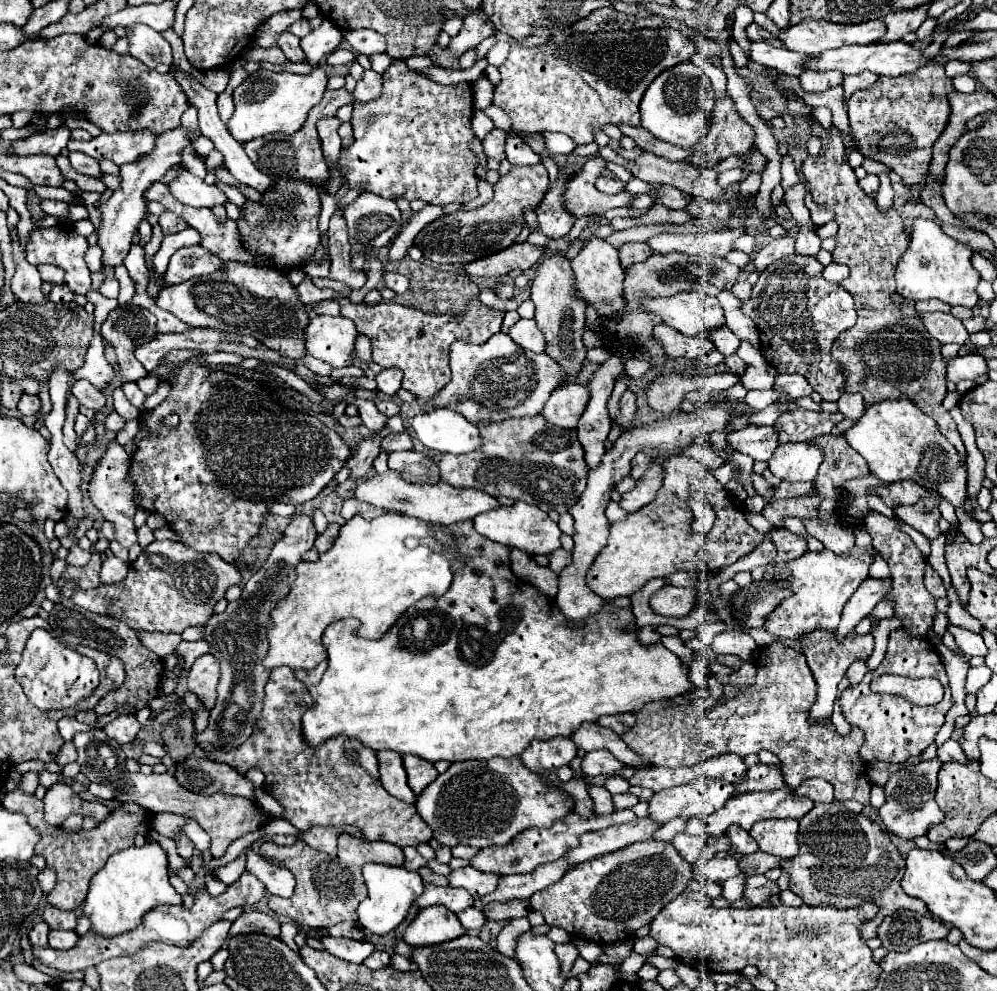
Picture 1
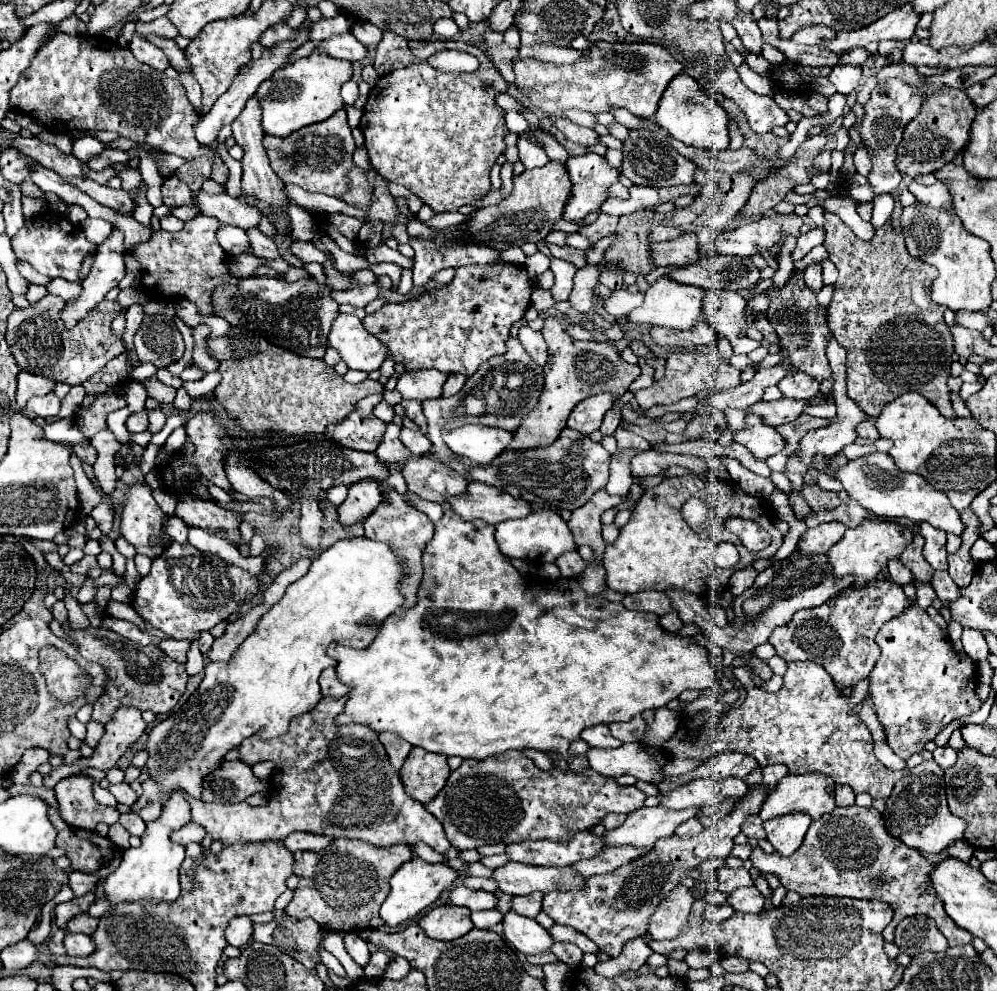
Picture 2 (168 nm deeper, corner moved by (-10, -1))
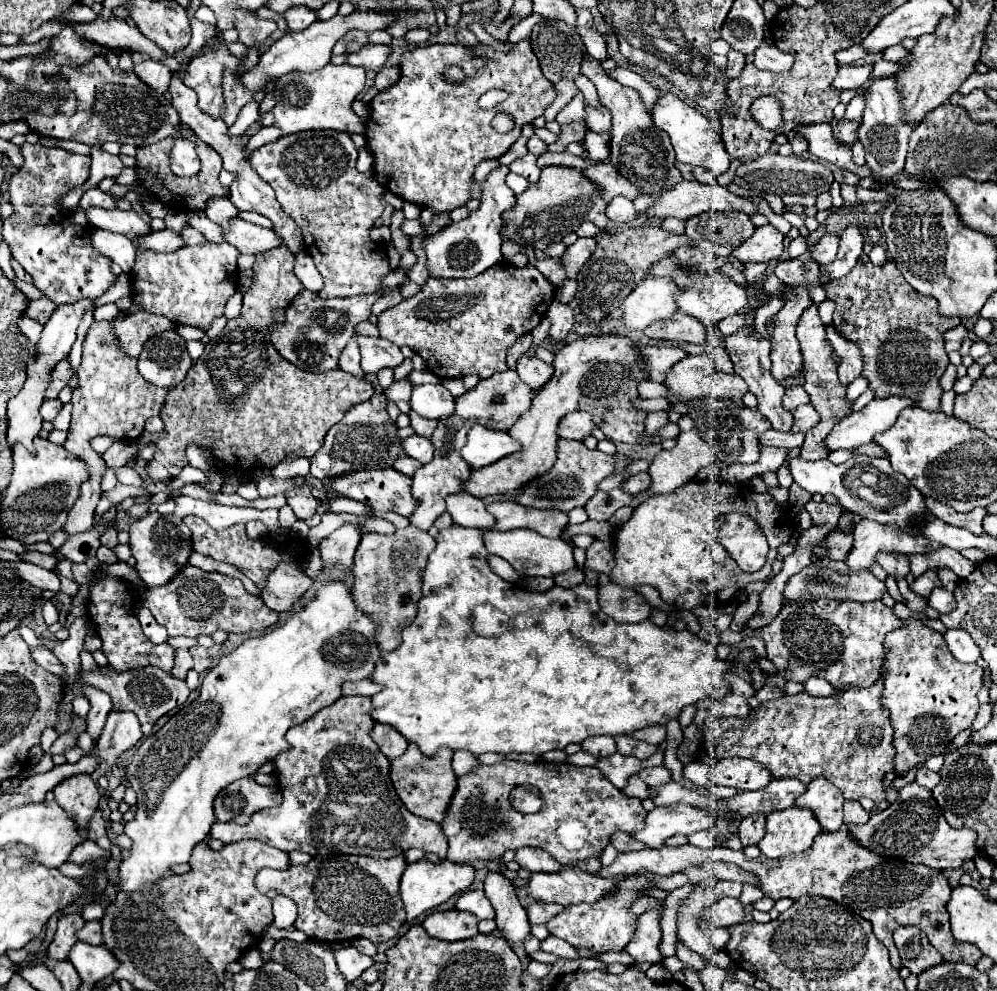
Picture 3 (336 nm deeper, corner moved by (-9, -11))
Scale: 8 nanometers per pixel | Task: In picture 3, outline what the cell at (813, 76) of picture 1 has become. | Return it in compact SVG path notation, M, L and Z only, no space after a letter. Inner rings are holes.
M841 66L831 86L835 90L855 90L857 86L867 82L869 72L871 66Z

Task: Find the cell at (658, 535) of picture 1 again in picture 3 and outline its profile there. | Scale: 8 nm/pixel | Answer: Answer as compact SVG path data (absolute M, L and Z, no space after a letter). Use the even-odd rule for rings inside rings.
M691 480L671 494L649 498L633 510L631 518L615 532L615 568L609 578L629 590L649 584L659 590L667 604L681 610L693 610L695 606L725 606L731 602L735 592L743 590L751 582L765 580L771 574L777 548L789 542L791 530L791 510L775 504L769 494L757 494L747 484ZM727 512L739 512L757 520L771 544L767 564L755 574L743 572L717 538L711 538L707 532L707 522Z

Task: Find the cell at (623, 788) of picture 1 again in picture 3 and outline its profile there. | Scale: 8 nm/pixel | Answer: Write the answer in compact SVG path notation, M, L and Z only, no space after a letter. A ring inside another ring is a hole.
M662 741L658 745L657 752L649 759L642 761L633 758L633 756L623 756L623 754L617 752L617 754L613 754L613 756L609 756L609 758L603 758L603 760L601 760L601 766L597 766L597 768L603 772L603 776L605 776L607 780L611 780L619 790L623 790L623 788L627 786L629 776L637 774L637 772L643 768L663 764L666 746L666 741Z

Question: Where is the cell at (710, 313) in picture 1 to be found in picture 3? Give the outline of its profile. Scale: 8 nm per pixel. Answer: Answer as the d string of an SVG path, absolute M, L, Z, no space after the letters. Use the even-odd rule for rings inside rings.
M669 276L645 278L635 290L621 302L623 322L629 330L645 330L655 320L673 320L677 308L675 296L681 288L669 280Z

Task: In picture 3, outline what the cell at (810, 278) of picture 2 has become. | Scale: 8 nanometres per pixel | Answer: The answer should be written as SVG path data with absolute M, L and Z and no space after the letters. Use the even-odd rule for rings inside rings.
M811 304L807 312L801 314L799 324L797 324L797 340L801 342L801 352L803 352L803 388L811 394L811 404L815 406L815 410L821 414L821 422L807 432L807 438L801 446L801 460L819 460L819 458L827 458L829 452L825 450L825 446L821 446L823 438L831 432L831 428L849 414L851 404L845 402L845 386L839 384L837 380L837 362L833 360L833 346L827 338L825 326L819 318L817 312L817 304Z

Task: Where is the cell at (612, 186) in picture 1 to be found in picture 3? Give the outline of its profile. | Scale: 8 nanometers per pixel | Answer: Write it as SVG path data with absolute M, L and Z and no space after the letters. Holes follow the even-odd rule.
M615 196L615 198L609 202L605 214L607 214L607 218L613 220L613 222L631 222L631 220L635 220L637 210L635 210L635 206L633 206L631 200L627 200L627 198L623 198L623 196Z

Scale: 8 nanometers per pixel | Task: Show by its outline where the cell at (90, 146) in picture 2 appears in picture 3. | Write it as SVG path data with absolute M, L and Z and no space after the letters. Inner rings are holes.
M23 144L21 152L25 154L25 166L9 182L15 212L3 220L3 240L9 244L13 258L31 274L33 284L55 304L99 298L115 282L109 258L91 246L89 228L75 224L69 214L55 206L57 198L71 186L81 186L89 178L91 158L41 144Z

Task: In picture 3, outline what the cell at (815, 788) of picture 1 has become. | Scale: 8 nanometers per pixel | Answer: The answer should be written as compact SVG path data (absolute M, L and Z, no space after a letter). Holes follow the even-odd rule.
M845 800L843 806L843 820L845 824L855 824L855 822L867 822L869 820L869 812L863 810L863 806L857 800Z

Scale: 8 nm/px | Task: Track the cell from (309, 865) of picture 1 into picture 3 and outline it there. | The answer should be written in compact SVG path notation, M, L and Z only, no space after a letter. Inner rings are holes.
M333 854L327 858L317 856L309 864L289 866L281 872L265 868L257 874L255 886L263 894L279 890L283 896L289 896L299 908L295 928L303 930L309 940L335 946L345 940L367 938L373 944L379 944L395 938L405 922L399 898L399 878L405 868L407 862L403 854L387 860Z

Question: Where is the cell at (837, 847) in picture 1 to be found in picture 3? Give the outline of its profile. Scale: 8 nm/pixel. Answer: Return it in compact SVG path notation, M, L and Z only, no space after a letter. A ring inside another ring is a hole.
M843 824L837 832L821 832L813 846L805 854L797 854L791 858L765 858L763 854L755 860L749 860L741 850L729 850L725 846L713 846L709 850L697 848L693 844L685 846L663 846L657 850L637 850L637 852L621 852L611 866L603 866L597 876L601 878L615 878L619 874L631 876L639 870L669 876L675 872L683 872L691 864L707 862L707 860L725 860L741 866L743 870L755 874L759 878L759 886L763 894L771 900L791 898L799 900L801 896L825 896L835 902L841 902L855 910L859 916L873 924L873 932L879 942L889 950L893 968L902 968L899 951L893 944L893 932L899 926L917 926L919 930L927 932L929 942L941 952L945 962L969 962L975 964L981 958L981 950L973 944L957 942L949 928L949 914L945 904L949 900L951 886L943 872L937 872L927 866L913 866L901 860L883 858L865 846L861 846Z

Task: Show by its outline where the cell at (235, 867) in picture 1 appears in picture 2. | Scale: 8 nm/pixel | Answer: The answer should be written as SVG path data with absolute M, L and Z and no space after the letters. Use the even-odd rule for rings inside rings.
M294 832L284 840L284 844L290 852L296 852L296 850L322 850L330 842L332 842L332 838L316 836L316 834L308 834L308 832Z

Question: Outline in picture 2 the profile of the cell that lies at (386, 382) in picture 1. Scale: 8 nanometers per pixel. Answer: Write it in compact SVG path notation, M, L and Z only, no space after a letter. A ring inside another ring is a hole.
M418 370L418 372L404 372L398 378L396 390L402 394L404 400L432 400L442 396L442 386L448 374L438 370Z

